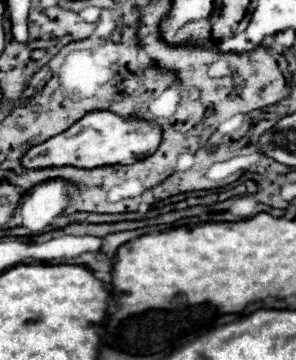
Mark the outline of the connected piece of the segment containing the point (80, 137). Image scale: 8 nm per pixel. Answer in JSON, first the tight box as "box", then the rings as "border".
{"box":[21,110,161,170],"border":[[[99,110],[85,114],[65,132],[27,150],[25,156],[21,158],[21,166],[25,170],[45,170],[55,166],[75,166],[83,170],[93,170],[113,164],[135,164],[137,160],[151,156],[157,150],[159,142],[161,142],[161,130],[157,126],[145,120],[121,118],[113,112]]]}

